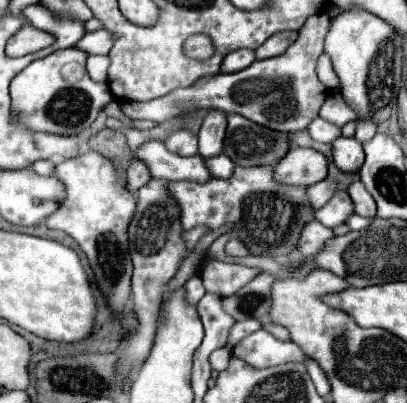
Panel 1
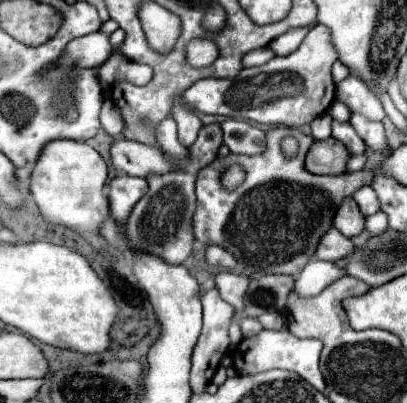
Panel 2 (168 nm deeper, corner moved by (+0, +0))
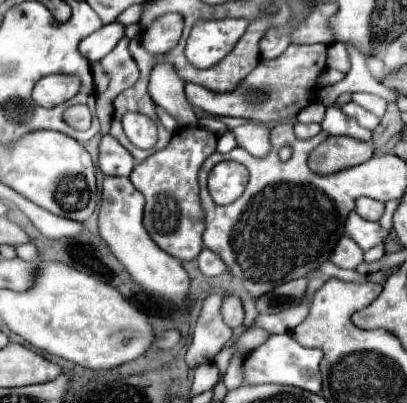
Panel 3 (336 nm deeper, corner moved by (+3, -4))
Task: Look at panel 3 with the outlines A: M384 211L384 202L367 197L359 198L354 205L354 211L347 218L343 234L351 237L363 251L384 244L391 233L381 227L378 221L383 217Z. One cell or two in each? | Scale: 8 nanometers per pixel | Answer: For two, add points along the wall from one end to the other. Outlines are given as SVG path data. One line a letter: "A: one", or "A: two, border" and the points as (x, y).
A: two, border (353, 211), (365, 219), (377, 221)

